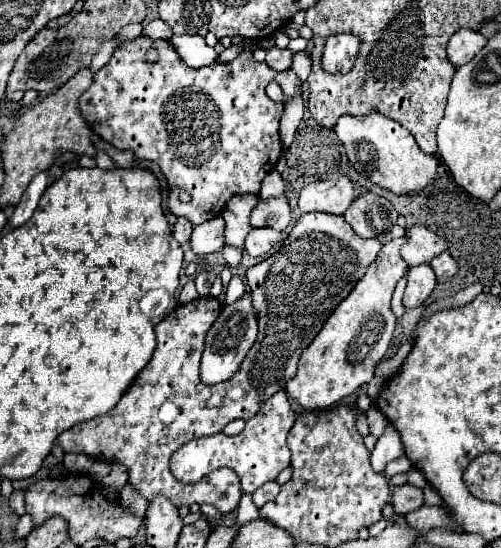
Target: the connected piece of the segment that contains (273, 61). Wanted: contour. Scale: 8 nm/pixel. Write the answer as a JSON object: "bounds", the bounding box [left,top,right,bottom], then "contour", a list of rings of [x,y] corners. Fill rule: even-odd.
{"bounds":[265,48,291,70],"contour":[[[269,48],[267,50],[267,58],[265,62],[273,68],[273,70],[287,70],[291,68],[291,50],[289,48]]]}

